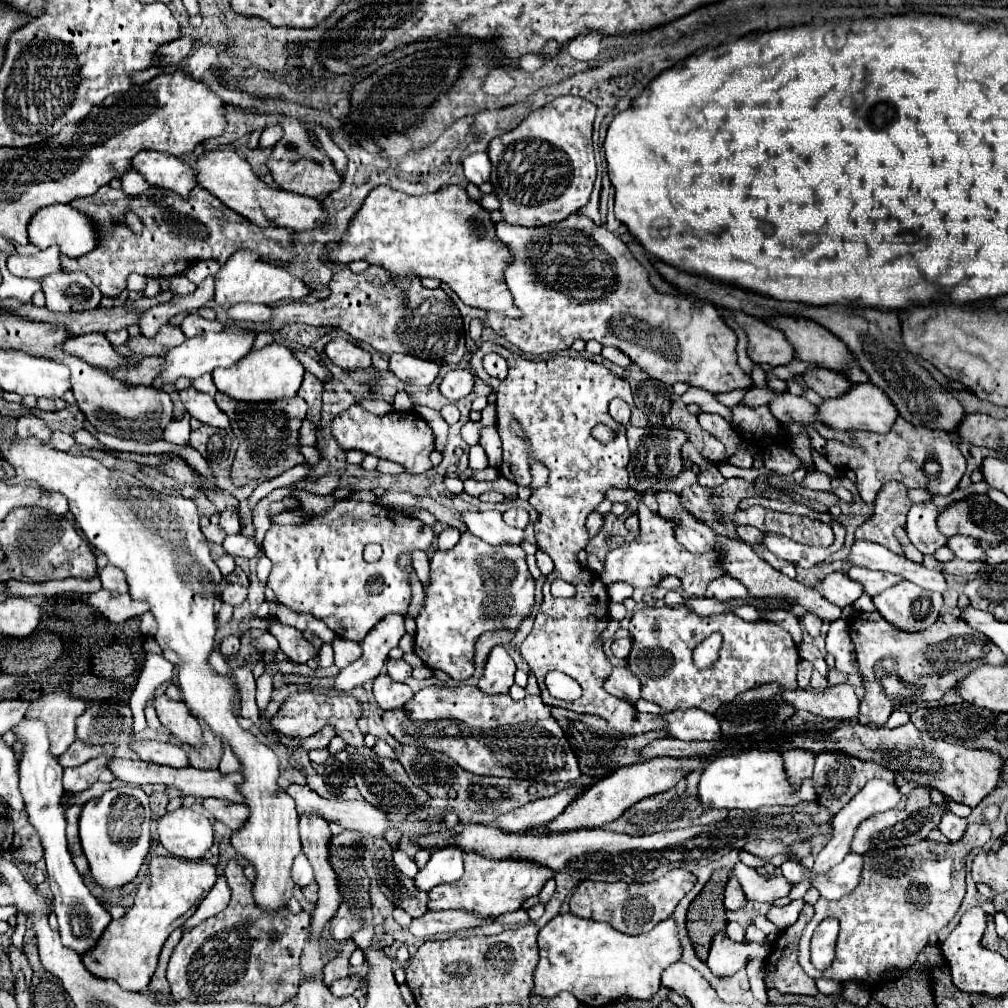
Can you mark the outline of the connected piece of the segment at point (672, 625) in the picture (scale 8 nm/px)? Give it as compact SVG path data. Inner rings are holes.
M665 605L635 611L629 619L629 633L633 647L627 663L641 681L641 697L657 703L665 711L697 707L715 713L719 705L731 703L739 693L765 683L779 683L787 689L797 687L797 645L791 635L775 623L749 623L733 613L701 617L687 605ZM713 631L723 633L719 659L709 669L697 669L693 665L693 649Z

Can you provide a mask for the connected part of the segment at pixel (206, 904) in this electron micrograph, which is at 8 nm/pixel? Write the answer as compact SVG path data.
M219 873L215 887L209 891L209 895L201 901L201 905L197 907L197 911L193 913L193 917L189 917L183 927L185 927L185 929L195 927L195 925L199 925L201 921L209 919L211 915L219 913L219 911L229 903L229 897L231 897L231 889L229 889L229 885L227 885L227 879L225 879L223 873Z

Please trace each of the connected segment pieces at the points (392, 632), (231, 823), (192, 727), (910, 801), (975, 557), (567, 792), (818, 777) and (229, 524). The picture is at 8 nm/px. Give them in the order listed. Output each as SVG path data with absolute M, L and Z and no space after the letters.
M391 613L391 615L383 617L383 621L379 621L371 629L371 633L367 633L367 637L361 643L361 647L363 647L361 659L357 659L355 663L351 663L339 671L339 675L335 679L337 691L351 691L353 687L359 687L369 679L375 679L381 673L381 669L387 661L389 649L397 647L401 637L405 635L403 621L405 621L403 615Z
M205 799L203 807L207 811L211 811L211 815L215 815L217 821L225 823L227 827L231 827L233 831L241 829L243 823L247 821L249 817L249 809L241 803L231 803L231 801L225 801L225 799Z
M157 695L153 699L153 707L161 719L161 723L183 743L201 749L201 727L199 721L191 715L183 701L173 701L167 695Z
M919 787L915 789L909 797L907 797L907 803L905 803L905 809L909 813L915 813L915 811L921 811L925 807L931 805L931 797L929 797L929 791L925 787Z
M951 537L947 547L955 553L955 557L967 559L967 561L979 561L983 555L979 541L975 541L973 537Z
M571 785L563 791L559 791L557 795L553 797L545 797L545 799L537 799L537 801L531 801L515 811L509 811L505 815L501 815L497 821L495 821L495 827L499 829L507 829L511 833L519 833L519 831L529 831L529 829L535 829L543 823L549 823L553 821L571 801L575 801L575 797L585 791L587 787L585 785Z
M823 751L817 755L815 773L813 773L813 779L815 779L817 789L819 789L819 805L827 807L831 811L831 815L835 815L859 789L863 789L863 785L867 781L871 781L875 777L893 781L895 773L891 773L891 769L887 769L885 765L877 765L873 761L861 761L857 757L837 753L837 751Z
M225 509L221 513L221 521L219 525L231 535L231 533L239 533L241 531L241 519L239 519L239 511L237 509Z

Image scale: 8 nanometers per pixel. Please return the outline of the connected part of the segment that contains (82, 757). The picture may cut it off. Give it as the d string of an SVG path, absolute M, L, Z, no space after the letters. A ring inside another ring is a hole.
M75 741L57 761L59 761L59 765L63 769L67 769L67 767L79 767L85 761L89 761L91 757L97 757L97 755L109 755L109 757L113 757L113 751L115 751L113 745L95 745L95 747L91 747L91 745L83 745L81 741Z

